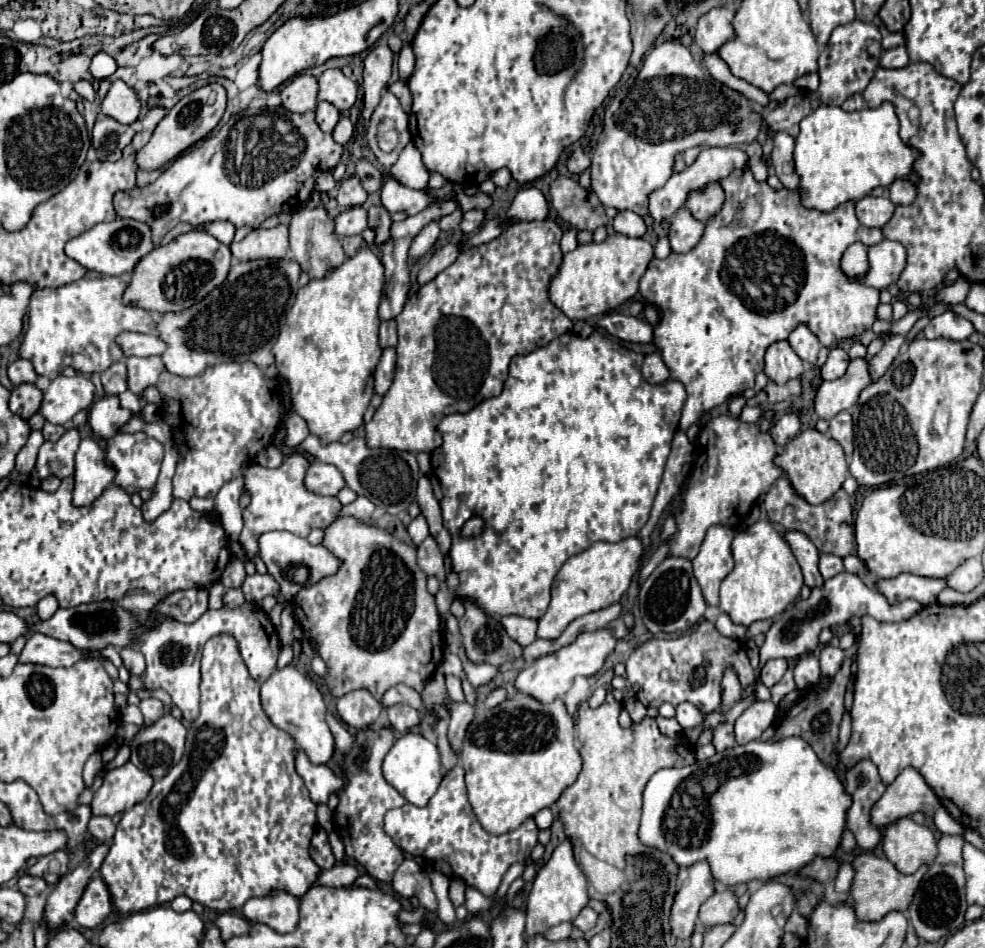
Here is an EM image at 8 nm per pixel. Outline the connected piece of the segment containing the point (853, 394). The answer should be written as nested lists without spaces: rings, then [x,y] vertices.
[[[854,359],[840,379],[824,381],[816,389],[814,397],[816,417],[830,421],[836,413],[850,409],[870,383],[872,381],[868,373],[868,363],[864,359]]]

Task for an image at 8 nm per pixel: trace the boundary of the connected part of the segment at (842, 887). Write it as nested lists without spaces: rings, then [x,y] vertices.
[[[842,863],[838,873],[836,873],[836,879],[834,879],[834,885],[836,885],[836,893],[848,893],[850,891],[850,885],[852,885],[852,865],[850,863]]]

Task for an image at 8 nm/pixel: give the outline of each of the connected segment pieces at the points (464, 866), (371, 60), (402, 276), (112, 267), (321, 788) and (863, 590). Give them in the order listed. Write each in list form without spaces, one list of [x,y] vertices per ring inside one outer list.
[[[460,765],[444,775],[438,793],[428,801],[426,807],[406,803],[398,809],[390,809],[384,819],[384,831],[406,853],[428,859],[436,871],[442,871],[452,879],[464,879],[468,887],[478,889],[486,897],[492,897],[498,891],[508,867],[528,859],[532,847],[538,843],[534,819],[524,821],[518,829],[504,835],[486,833],[470,809],[464,785],[464,769]]]
[[[374,47],[364,61],[364,125],[368,127],[370,115],[380,101],[380,93],[386,89],[392,75],[394,53],[390,47]]]
[[[450,199],[450,201],[442,201],[442,203],[436,203],[436,205],[426,207],[418,215],[406,217],[402,223],[392,223],[392,239],[388,239],[388,243],[384,243],[384,247],[380,247],[380,251],[382,251],[382,263],[384,263],[384,277],[386,277],[384,293],[382,293],[382,301],[380,301],[380,309],[378,309],[380,321],[396,319],[402,313],[402,307],[404,307],[404,303],[408,299],[408,289],[410,289],[410,285],[408,285],[408,249],[410,249],[412,239],[430,221],[442,219],[444,215],[450,215],[456,207],[458,207],[458,201],[456,199]]]
[[[114,219],[110,223],[98,223],[86,233],[66,243],[66,255],[78,261],[82,267],[102,275],[122,275],[134,271],[136,263],[154,249],[150,227],[136,219]]]
[[[302,749],[296,751],[294,765],[296,765],[296,773],[306,783],[306,787],[310,791],[310,799],[314,803],[326,803],[328,795],[340,791],[340,787],[344,785],[344,781],[340,777],[336,777],[330,767],[326,767],[326,765],[312,765]]]
[[[842,571],[840,575],[828,579],[824,583],[824,587],[812,589],[812,595],[806,601],[800,599],[800,601],[792,603],[788,607],[788,611],[784,611],[774,621],[774,625],[766,633],[764,645],[760,647],[760,665],[764,665],[768,659],[776,659],[776,657],[798,659],[800,655],[816,651],[820,629],[832,627],[832,625],[844,625],[844,623],[848,623],[850,617],[862,617],[864,613],[866,615],[870,613],[878,621],[904,621],[904,619],[910,619],[912,615],[916,615],[920,609],[922,607],[916,601],[902,601],[896,605],[888,605],[886,597],[874,589],[868,589],[858,575]]]

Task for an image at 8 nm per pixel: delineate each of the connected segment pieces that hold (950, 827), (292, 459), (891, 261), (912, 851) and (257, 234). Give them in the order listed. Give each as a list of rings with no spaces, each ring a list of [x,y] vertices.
[[[940,807],[940,809],[936,811],[936,815],[934,815],[934,823],[936,823],[936,827],[938,827],[938,831],[940,831],[940,833],[950,833],[950,835],[964,835],[965,828],[962,827],[960,823],[952,821],[952,817],[948,815],[948,811],[946,811],[944,807]]]
[[[290,453],[284,457],[284,463],[276,469],[262,465],[250,465],[244,471],[244,489],[250,493],[252,501],[244,509],[244,529],[240,533],[240,543],[244,547],[246,559],[258,555],[258,537],[266,531],[294,531],[294,535],[308,537],[312,529],[326,529],[340,513],[342,503],[336,497],[324,497],[308,491],[304,487],[304,477],[310,461],[302,453]]]
[[[882,239],[876,247],[868,249],[866,275],[862,279],[850,279],[850,281],[858,281],[866,287],[874,287],[874,289],[882,291],[890,283],[898,281],[904,267],[906,267],[906,251],[904,251],[902,243]]]
[[[910,817],[888,825],[882,837],[886,859],[900,873],[914,873],[920,865],[930,865],[936,857],[936,839],[926,825],[914,823]]]
[[[278,225],[274,229],[254,229],[240,243],[232,243],[230,249],[240,261],[282,259],[288,253],[288,225]]]

